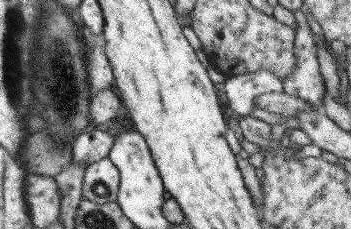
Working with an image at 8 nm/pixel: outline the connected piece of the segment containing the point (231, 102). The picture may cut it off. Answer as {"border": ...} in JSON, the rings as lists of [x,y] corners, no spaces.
{"border":[[[254,71],[226,77],[223,84],[228,108],[240,119],[257,108],[255,99],[261,94],[283,92],[282,83],[268,71]]]}

